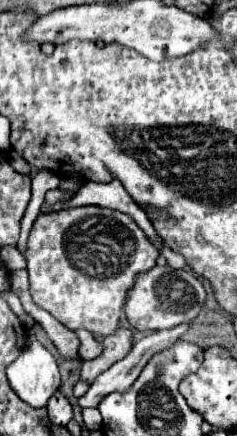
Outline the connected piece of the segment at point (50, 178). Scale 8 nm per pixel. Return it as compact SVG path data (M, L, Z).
M38 170L38 172L34 172L34 176L32 176L32 200L30 200L30 204L26 208L24 218L22 218L20 240L16 244L16 248L22 254L26 254L26 240L28 240L28 234L32 230L32 224L36 222L36 218L40 214L40 208L42 208L42 202L44 202L44 194L48 190L58 188L58 182L60 182L60 178L54 172L50 172L50 170Z

